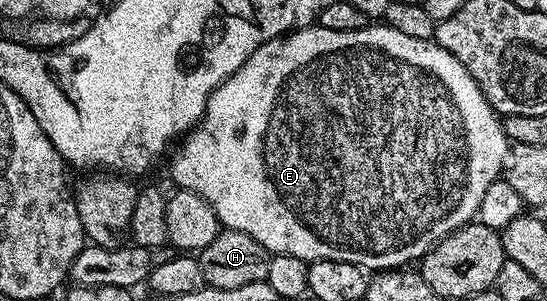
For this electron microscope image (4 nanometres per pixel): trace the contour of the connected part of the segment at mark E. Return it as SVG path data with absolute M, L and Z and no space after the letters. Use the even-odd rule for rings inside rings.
M314 23L263 43L239 71L210 95L205 114L185 134L180 145L181 149L172 150L173 158L169 161L174 186L190 189L207 199L224 228L251 235L270 255L286 253L307 262L355 263L366 271L397 271L412 266L409 265L412 261L420 262L448 233L470 224L478 216L483 195L502 176L511 148L502 118L455 55L439 47L436 40L411 39L384 23L371 23L359 31L327 31L327 27Z

